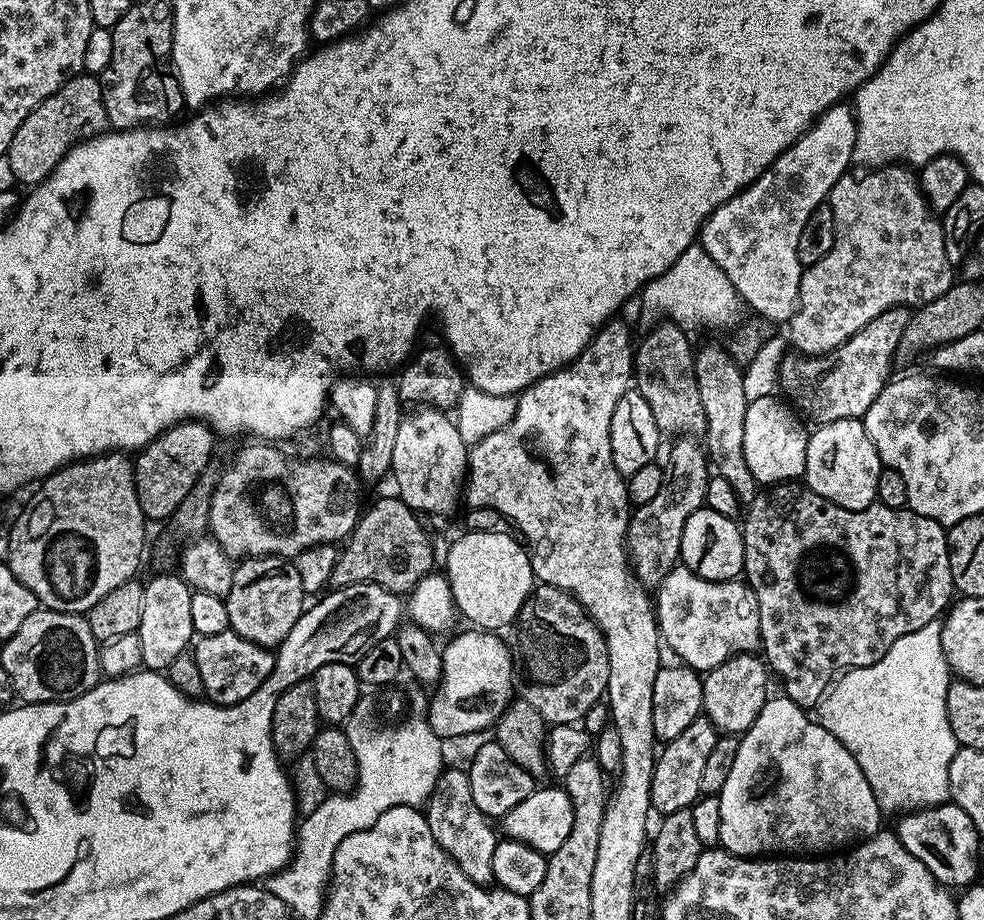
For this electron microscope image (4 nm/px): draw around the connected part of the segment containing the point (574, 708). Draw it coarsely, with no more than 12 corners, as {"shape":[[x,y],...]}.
{"shape":[[537,583],[506,632],[519,699],[545,725],[608,690],[584,607]]}

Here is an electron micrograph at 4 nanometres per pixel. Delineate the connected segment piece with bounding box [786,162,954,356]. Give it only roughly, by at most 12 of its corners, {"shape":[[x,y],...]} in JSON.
{"shape":[[899,162],[834,182],[786,336],[821,356],[954,282]]}

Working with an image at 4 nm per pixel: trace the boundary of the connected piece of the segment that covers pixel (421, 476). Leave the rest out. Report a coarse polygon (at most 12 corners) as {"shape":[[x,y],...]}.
{"shape":[[447,411],[398,426],[390,473],[417,514],[454,511],[469,451]]}

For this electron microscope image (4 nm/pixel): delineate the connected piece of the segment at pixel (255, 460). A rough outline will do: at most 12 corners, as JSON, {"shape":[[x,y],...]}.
{"shape":[[252,442],[220,473],[211,539],[295,558],[360,520],[353,469]]}

